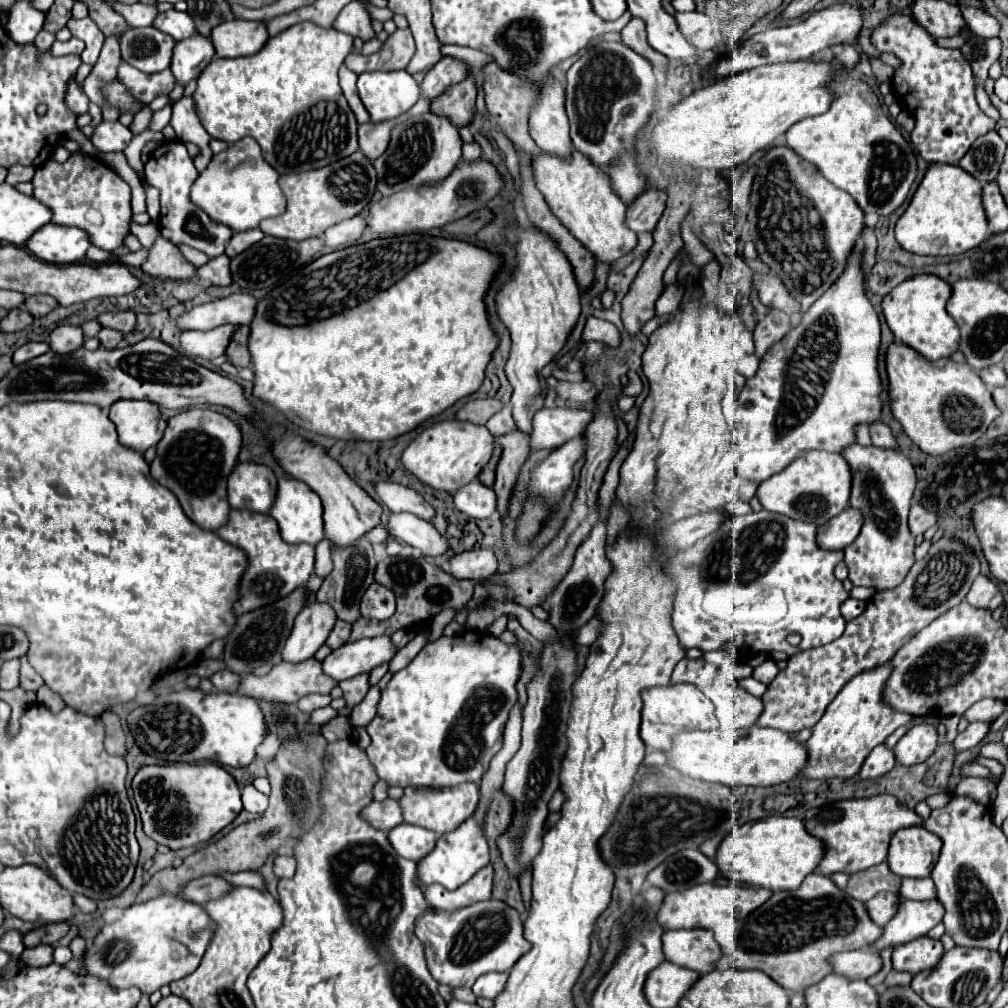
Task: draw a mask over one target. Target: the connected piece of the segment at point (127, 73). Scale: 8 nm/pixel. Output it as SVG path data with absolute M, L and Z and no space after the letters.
M121 62L119 66L119 80L137 96L141 104L149 104L153 98L161 94L169 94L175 86L175 78L171 70L155 72L155 74L145 74L141 70L131 68L127 62Z

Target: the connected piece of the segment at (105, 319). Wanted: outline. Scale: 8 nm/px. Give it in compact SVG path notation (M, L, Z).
M129 310L127 312L105 312L99 316L99 322L105 328L119 330L121 334L131 334L135 330L137 316L135 316L135 312L129 312Z

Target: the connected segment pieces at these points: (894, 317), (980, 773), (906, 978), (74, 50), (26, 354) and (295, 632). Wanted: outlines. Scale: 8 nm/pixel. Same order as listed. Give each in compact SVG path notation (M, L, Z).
M919 274L895 286L883 298L885 320L895 340L911 346L923 358L929 360L947 358L955 350L959 350L959 328L955 326L955 320L945 310L949 296L951 296L951 286L933 274Z
M978 763L965 764L962 767L962 773L972 775L974 777L988 778L995 784L998 784L1000 781L999 776L993 775L988 768L984 767L983 765L979 765Z
M891 970L883 982L883 986L909 986L911 984L913 974L911 972L899 972L899 970Z
M71 38L67 42L55 40L51 50L53 50L53 54L81 54L83 52L83 42L77 40L77 38Z
M27 342L13 354L13 362L15 364L23 364L23 362L27 362L31 358L37 358L37 356L45 354L45 352L49 352L49 344L47 342Z
M321 602L307 604L295 618L291 636L283 648L283 660L303 662L311 658L325 644L335 620L335 610L331 610L331 606Z

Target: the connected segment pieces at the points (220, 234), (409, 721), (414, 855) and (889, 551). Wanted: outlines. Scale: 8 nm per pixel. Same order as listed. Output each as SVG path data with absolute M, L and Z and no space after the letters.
M179 140L161 144L149 156L149 162L145 164L145 180L151 186L161 190L161 216L159 216L159 222L157 222L161 236L169 238L169 242L175 244L175 246L185 244L185 246L191 246L191 248L201 250L207 256L215 258L215 256L225 252L225 246L227 246L229 238L233 236L233 232L225 224L213 222L203 210L199 210L189 200L189 190L191 190L191 184L195 182L197 176L199 176L199 172L195 170L193 160L189 158L185 144L179 142Z
M465 630L459 636L447 638L441 636L437 642L427 644L413 660L407 668L399 670L393 674L393 678L389 680L387 688L381 692L381 700L377 706L377 716L367 724L367 734L371 738L371 744L365 748L367 758L371 762L371 766L375 768L377 776L381 780L385 780L389 786L431 786L431 788L445 788L445 786L457 786L463 782L481 782L481 776L487 772L487 766L491 762L491 758L501 750L503 746L503 728L507 724L509 712L517 702L517 680L521 678L521 650L517 644L505 644L499 638L487 634L487 632L475 632L475 630Z
M399 824L393 830L389 830L387 836L395 852L413 862L419 862L421 858L425 858L437 842L435 832L413 824Z
M853 444L843 452L843 456L849 462L851 472L853 472L851 506L859 508L865 516L865 524L861 528L861 534L845 548L845 564L849 568L849 580L853 582L853 586L875 588L875 592L893 590L895 586L899 586L903 582L903 578L907 576L907 572L911 570L911 566L915 562L915 554L913 554L915 552L915 538L907 526L907 514L909 514L909 506L911 506L915 482L917 482L915 470L905 454L901 454L897 450L881 450L877 446L863 448L859 444Z

